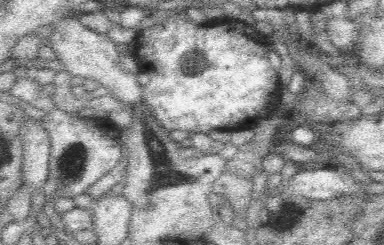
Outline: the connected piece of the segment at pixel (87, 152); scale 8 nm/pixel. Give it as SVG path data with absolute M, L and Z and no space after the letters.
M63 112L51 113L45 116L41 122L51 141L49 182L56 186L57 190L63 190L65 196L70 195L74 198L76 195L86 192L89 186L116 167L122 158L120 140L123 131L113 125L107 117L80 118L80 114Z

